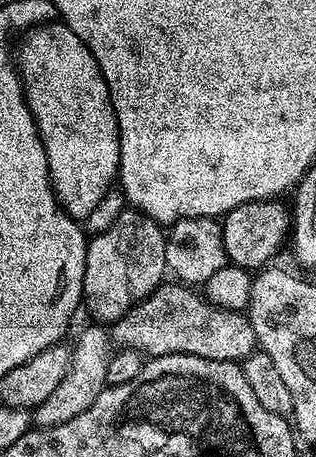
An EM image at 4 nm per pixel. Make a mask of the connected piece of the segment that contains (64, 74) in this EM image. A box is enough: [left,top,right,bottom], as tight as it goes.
[16,21,120,221]

